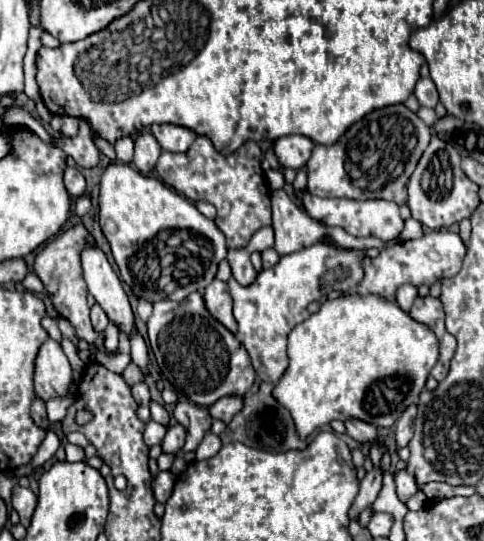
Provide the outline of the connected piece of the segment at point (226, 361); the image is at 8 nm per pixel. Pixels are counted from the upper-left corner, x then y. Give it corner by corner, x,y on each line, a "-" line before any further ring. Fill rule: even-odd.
200,292
182,302
156,302
148,320
148,338
162,374
198,406
210,406
224,396
244,396
254,384
256,372
246,348
232,332
208,316

